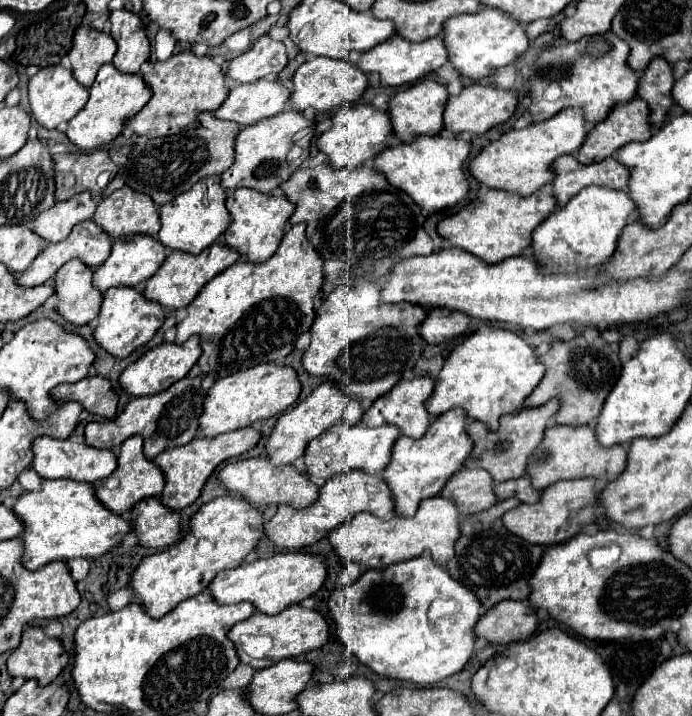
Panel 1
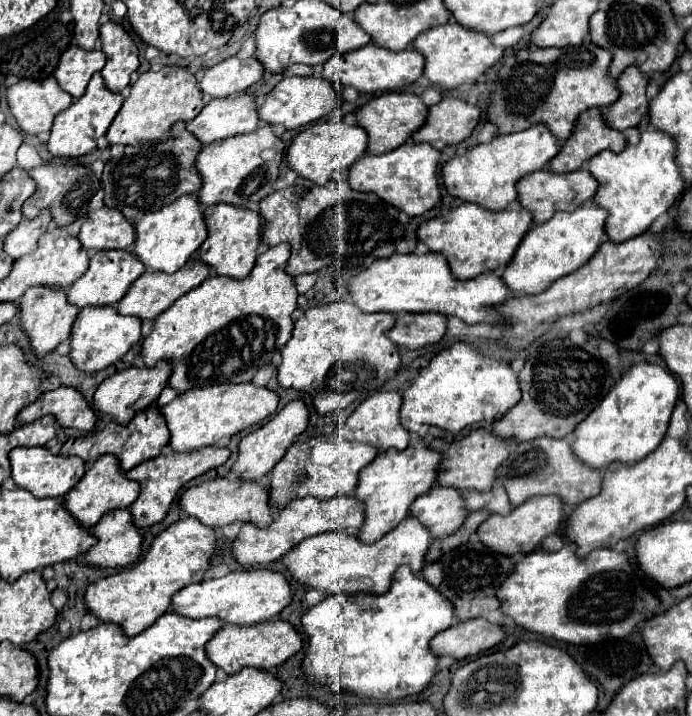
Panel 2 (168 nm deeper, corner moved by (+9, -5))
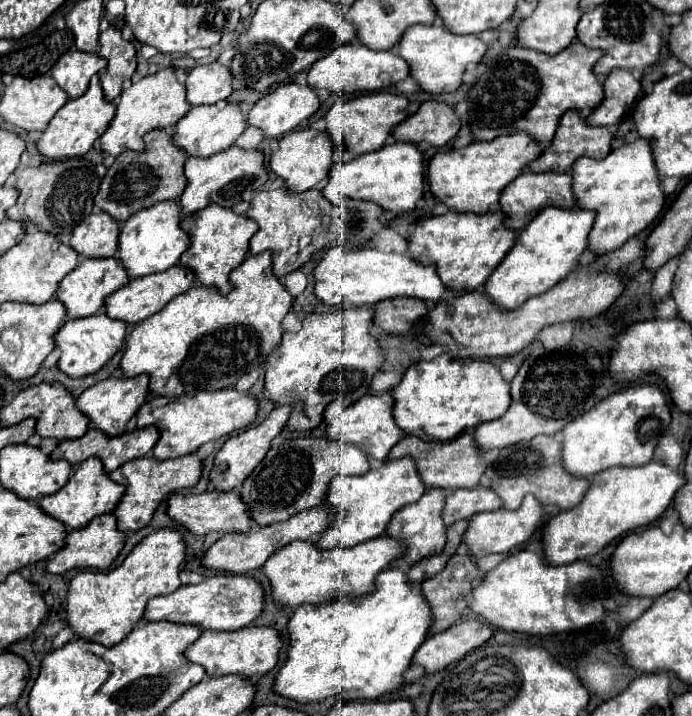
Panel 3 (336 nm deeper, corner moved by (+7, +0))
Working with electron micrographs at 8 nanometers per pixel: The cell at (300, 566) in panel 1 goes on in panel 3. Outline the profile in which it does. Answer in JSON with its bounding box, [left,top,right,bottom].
[147,576,265,630]

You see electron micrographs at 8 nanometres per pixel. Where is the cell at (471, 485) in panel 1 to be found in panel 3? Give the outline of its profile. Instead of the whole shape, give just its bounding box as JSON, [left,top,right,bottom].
[385,488,447,562]

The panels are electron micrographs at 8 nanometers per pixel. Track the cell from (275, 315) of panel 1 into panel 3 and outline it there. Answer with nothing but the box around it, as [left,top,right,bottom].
[121,252,293,396]

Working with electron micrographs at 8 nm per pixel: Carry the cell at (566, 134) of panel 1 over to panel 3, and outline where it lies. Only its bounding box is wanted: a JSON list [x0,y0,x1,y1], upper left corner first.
[429,132,543,212]

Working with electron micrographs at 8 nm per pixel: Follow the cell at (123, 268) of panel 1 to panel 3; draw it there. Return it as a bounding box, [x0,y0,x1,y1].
[57,258,129,318]

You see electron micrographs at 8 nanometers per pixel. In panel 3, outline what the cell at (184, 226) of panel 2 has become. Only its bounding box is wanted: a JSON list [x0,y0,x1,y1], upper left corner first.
[119,200,187,276]

